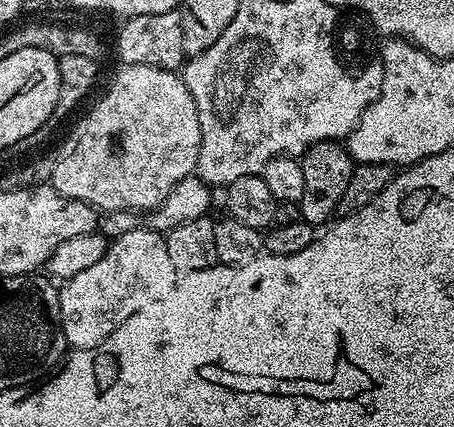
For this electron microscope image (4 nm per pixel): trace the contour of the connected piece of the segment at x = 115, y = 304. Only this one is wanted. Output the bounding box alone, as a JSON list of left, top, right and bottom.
[57,225,178,349]

